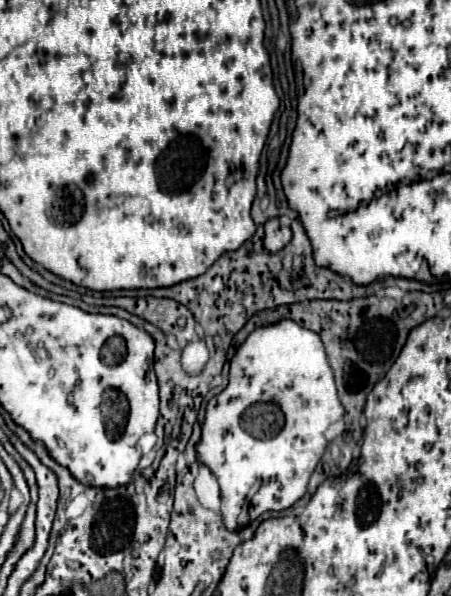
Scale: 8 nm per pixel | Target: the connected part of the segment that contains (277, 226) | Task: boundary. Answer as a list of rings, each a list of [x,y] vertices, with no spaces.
[[[270,218],[264,224],[264,230],[266,230],[266,234],[264,234],[264,248],[268,252],[282,250],[290,242],[290,238],[292,238],[290,228],[288,226],[282,226],[278,218]]]

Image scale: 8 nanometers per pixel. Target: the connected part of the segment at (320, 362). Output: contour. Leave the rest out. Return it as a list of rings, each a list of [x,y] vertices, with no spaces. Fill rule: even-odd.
[[[288,318],[256,328],[244,344],[236,348],[230,362],[228,386],[208,402],[202,438],[196,446],[198,460],[204,460],[220,484],[226,528],[238,530],[266,510],[284,510],[290,508],[294,500],[300,500],[306,492],[310,474],[328,446],[324,432],[330,424],[342,420],[342,416],[344,408],[338,400],[334,372],[328,364],[320,336]],[[240,430],[250,436],[240,436]]]

